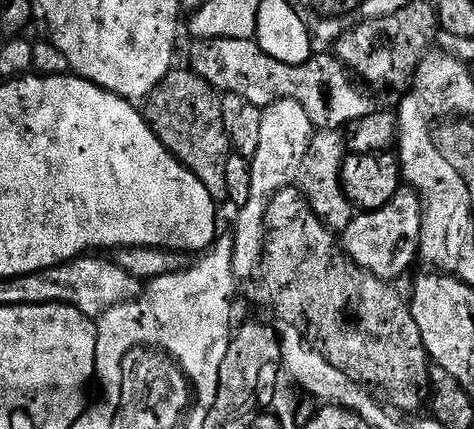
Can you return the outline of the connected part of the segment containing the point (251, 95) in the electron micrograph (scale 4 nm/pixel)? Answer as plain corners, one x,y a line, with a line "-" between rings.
253,38
201,40
194,44
189,52
188,67
191,71
207,82
231,88
231,94
241,96
259,109
268,108
276,100
294,100
303,106
303,110
307,110
307,118
311,118
317,130
341,130
359,118
367,118
367,114
378,111
379,104
372,96
374,93
362,86
358,77
336,55
314,54
305,64
288,64
271,58

